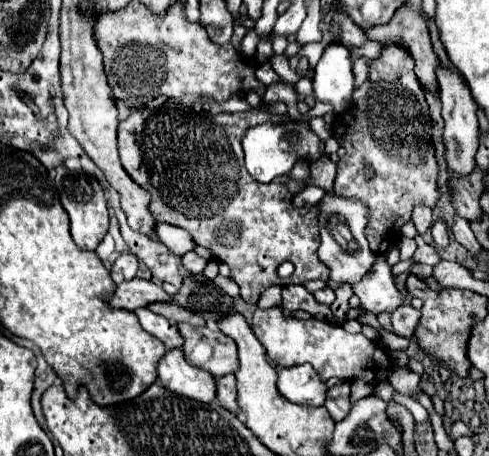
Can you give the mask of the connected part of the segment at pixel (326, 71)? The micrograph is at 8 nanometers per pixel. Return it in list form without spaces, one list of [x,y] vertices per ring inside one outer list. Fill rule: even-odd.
[[[331,43],[315,67],[315,97],[333,103],[335,113],[345,113],[351,107],[355,91],[351,65],[349,49],[341,43]]]

